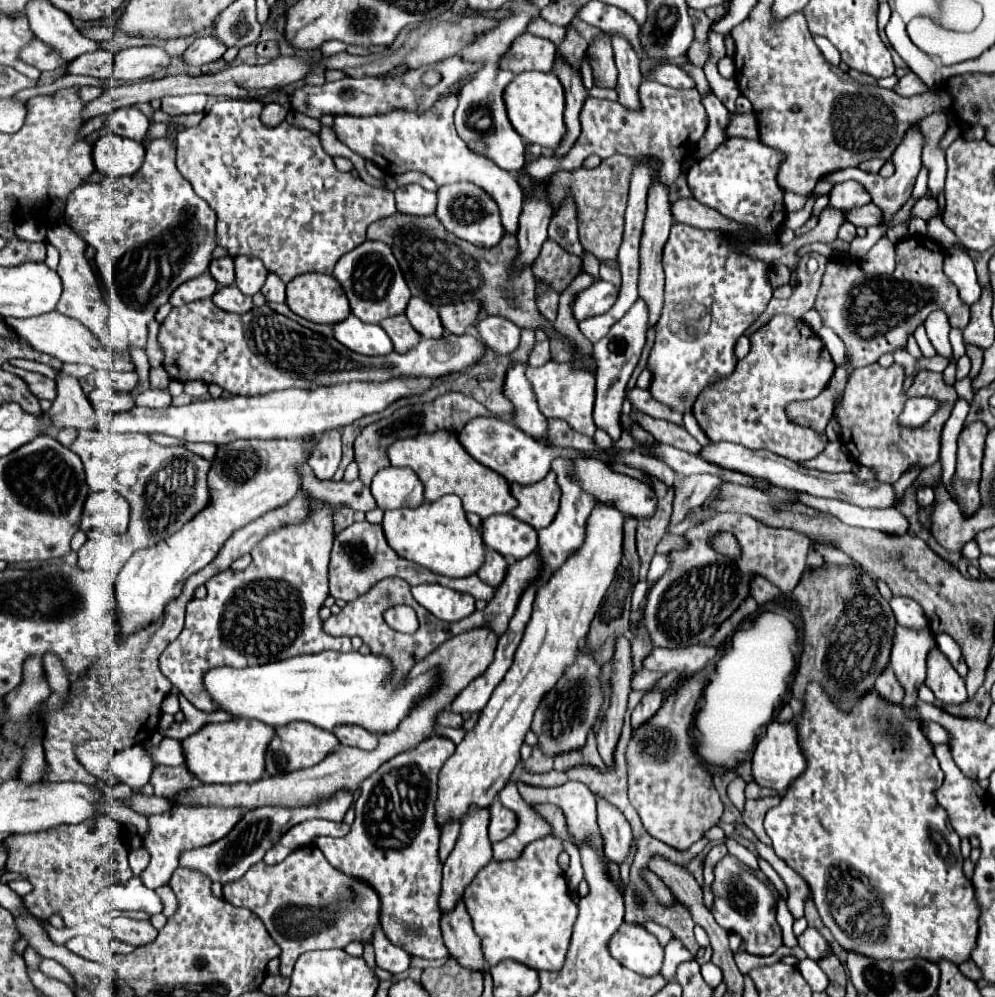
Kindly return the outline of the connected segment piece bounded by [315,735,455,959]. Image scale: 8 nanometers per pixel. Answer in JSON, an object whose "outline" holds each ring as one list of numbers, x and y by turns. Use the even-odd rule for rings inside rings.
{"outline":[[431,737,411,751,403,751,391,761,383,763,377,773,363,781,359,797,355,801,355,821,345,837,319,837,315,845,323,851,325,859,341,873,367,883,381,899,381,925,387,939,405,949,413,957,421,959,447,959,449,949,443,943,439,919,439,893,441,893,441,869,439,861,439,825,435,821,437,781,443,763,453,755,455,743,447,737]]}

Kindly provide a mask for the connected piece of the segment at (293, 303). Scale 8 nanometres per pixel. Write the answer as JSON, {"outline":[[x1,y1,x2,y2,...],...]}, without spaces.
{"outline":[[303,273,287,283,287,305,293,313,313,323,335,325,351,315,339,281,323,273]]}

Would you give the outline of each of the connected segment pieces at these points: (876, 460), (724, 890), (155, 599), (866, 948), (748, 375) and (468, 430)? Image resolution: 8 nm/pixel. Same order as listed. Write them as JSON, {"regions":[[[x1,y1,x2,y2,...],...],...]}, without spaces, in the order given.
{"regions":[[[873,363,857,369,847,381,845,395,833,413,833,419,841,425,841,443,847,447,855,463,875,469,877,479,889,485,893,485,903,473,911,471,913,467,929,467,937,463,941,427,953,409,953,405,943,405,943,409,939,409,939,413,935,413,935,417,931,417,923,427,902,428,898,425,897,419,899,409,903,409,903,401,907,401,907,397,931,395,939,397,939,401,945,399,955,403,955,397,959,397,955,387,945,383,943,373,921,369,915,383,909,389,903,389,903,373,905,369,897,363,893,363,891,367,881,367,879,363]],[[725,855,715,865,713,893,715,893,715,905,713,905,715,921,723,929,739,933,747,943,747,953,773,955,783,945,781,927,775,921,775,891,771,891,769,885,763,879,759,879,751,869,741,865,737,857]],[[235,441,217,451,213,467,209,471,209,485,213,501,199,517,193,517,179,533,155,545,155,549,143,549,133,553,123,565,115,581,115,623,117,641,131,637,147,625,159,621,165,607,183,593,185,581,211,563,225,541,237,529,255,521,263,513,289,503,299,491,299,475,295,467,307,461,311,445,293,441]],[[811,681,807,685,805,697,803,697,803,709,795,715,795,727,799,733,799,745,803,749,807,769,789,785,789,789,781,797,781,803,765,815,765,831,773,841,773,849,775,849,777,857,781,857,791,869,795,869,809,883,813,901,817,905,817,911,819,911,823,923,831,929,833,937,845,949,859,949,859,951,867,953,869,957,877,957,877,959,895,961,895,959,923,957,933,963,939,959,949,959,959,965,961,961,969,959,971,949,975,945,977,929,979,929,977,927,979,905,975,901,971,881,967,881,963,875,963,857,959,851,959,835,947,827,949,817,935,797,935,791,943,783,943,771,933,753,931,741,919,729,921,723,917,719,909,719,907,713,909,711,901,703,891,703,891,701,883,699,875,689,867,691,863,697,859,697,851,711,843,711,837,707,837,703,831,699,831,695,817,681]],[[775,315,749,339,751,351,739,361,735,377,715,385,715,389,707,389,695,401,693,415,699,427,713,443,731,441,749,449,767,449,793,461,817,457,827,447,827,435,793,425,785,415,785,405,793,399,817,397,823,391,835,369,827,347,811,327,787,315]],[[485,417,485,419,473,419,465,425,465,429,459,433,459,443,463,449,481,465,497,471,503,475,509,483,519,485,533,485,541,481,551,471,551,461,559,457,561,447,547,447,535,441,531,435,523,433,515,423,503,421,499,417]]]}

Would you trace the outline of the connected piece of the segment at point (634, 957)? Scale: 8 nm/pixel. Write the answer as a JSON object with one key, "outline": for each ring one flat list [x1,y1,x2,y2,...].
{"outline":[[621,925,611,939,611,955,623,967,645,977,659,975,663,965,663,947,645,927]]}

